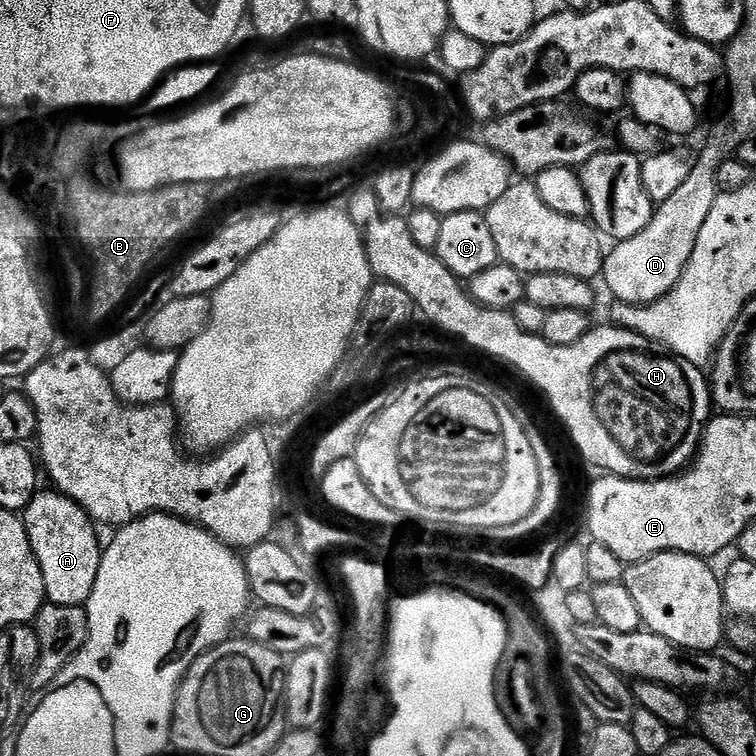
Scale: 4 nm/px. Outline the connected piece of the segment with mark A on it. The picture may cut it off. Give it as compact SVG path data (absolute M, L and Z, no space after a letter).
M49 490L37 491L36 497L24 507L22 519L34 558L42 570L47 603L58 606L87 605L98 578L102 540L96 537L97 525L91 516L68 496Z

